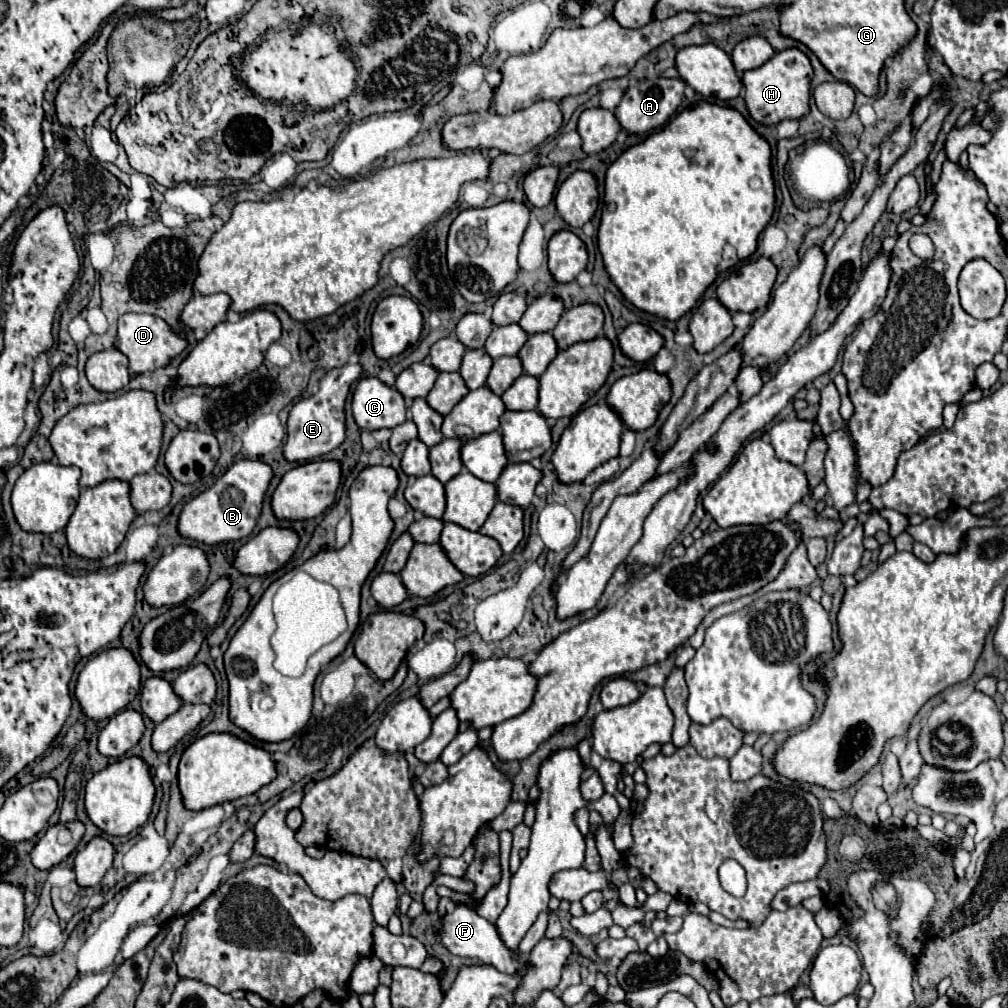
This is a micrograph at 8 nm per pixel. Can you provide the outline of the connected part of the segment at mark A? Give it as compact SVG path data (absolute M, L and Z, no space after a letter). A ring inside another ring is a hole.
M664 77L644 79L644 81L638 81L636 85L630 85L624 91L624 97L614 111L620 127L626 133L646 133L656 127L662 127L664 123L670 121L670 117L680 107L680 103L684 99L684 87L686 87L686 83L682 79L664 79Z

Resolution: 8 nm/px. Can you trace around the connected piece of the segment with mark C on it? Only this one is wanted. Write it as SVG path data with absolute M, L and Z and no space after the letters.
M376 377L362 379L352 395L352 415L360 429L394 429L406 419L404 397Z

